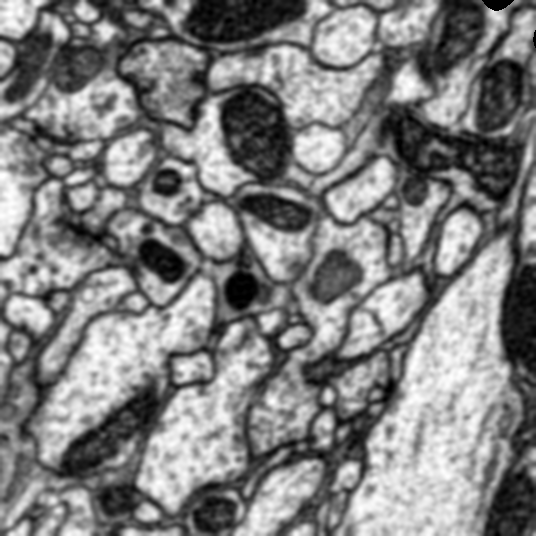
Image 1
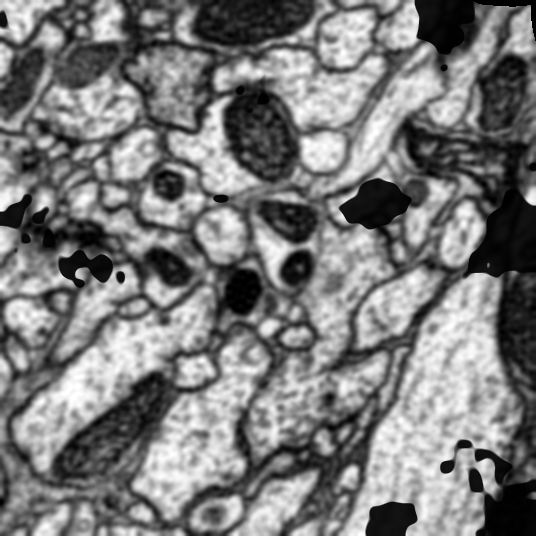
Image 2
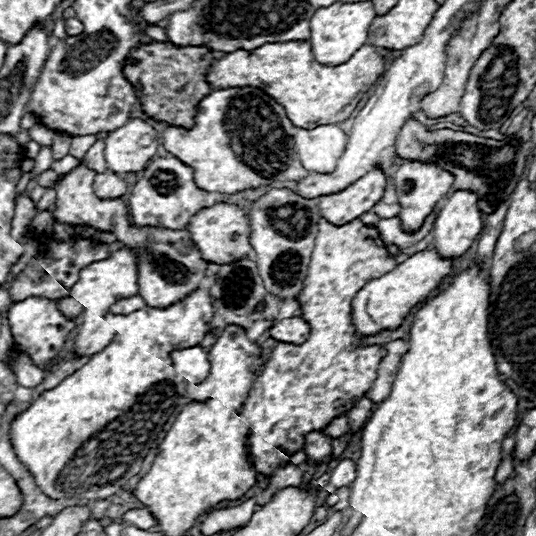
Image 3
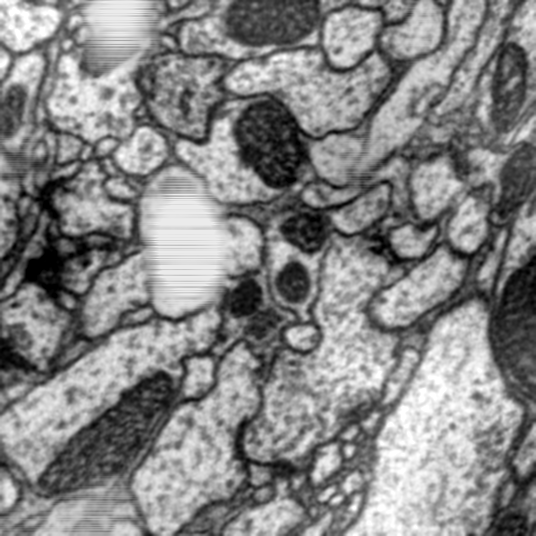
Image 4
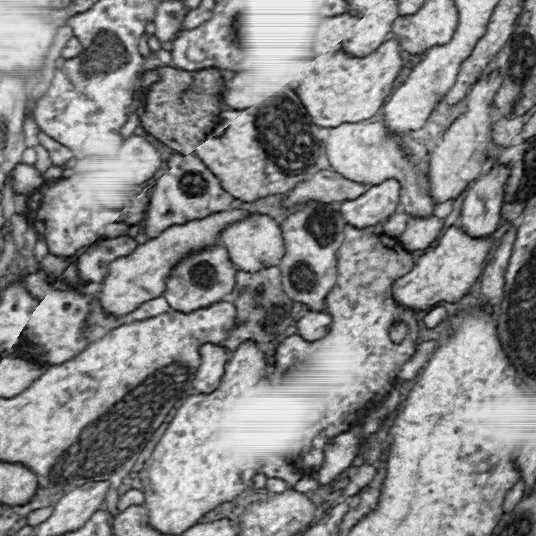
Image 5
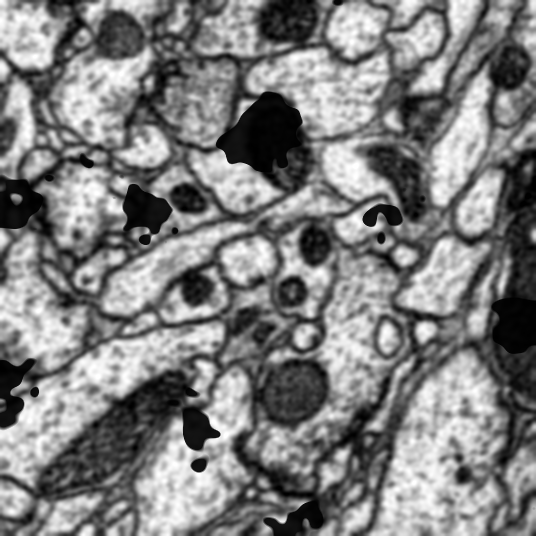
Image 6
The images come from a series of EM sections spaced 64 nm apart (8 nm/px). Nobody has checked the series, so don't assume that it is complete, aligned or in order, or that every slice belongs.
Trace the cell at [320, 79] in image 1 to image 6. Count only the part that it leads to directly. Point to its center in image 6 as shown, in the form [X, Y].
[330, 98]

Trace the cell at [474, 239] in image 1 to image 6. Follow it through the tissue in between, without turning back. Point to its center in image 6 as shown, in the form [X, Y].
[476, 213]

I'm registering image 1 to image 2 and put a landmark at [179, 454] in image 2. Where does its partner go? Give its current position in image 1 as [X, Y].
[179, 454]

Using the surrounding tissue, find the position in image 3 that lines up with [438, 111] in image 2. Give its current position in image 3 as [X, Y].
[430, 105]

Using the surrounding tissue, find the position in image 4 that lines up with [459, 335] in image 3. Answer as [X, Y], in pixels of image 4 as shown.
[467, 341]

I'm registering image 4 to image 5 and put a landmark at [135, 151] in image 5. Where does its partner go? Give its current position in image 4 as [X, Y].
[146, 140]

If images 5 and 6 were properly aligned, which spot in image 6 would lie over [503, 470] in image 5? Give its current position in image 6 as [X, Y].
[492, 481]

